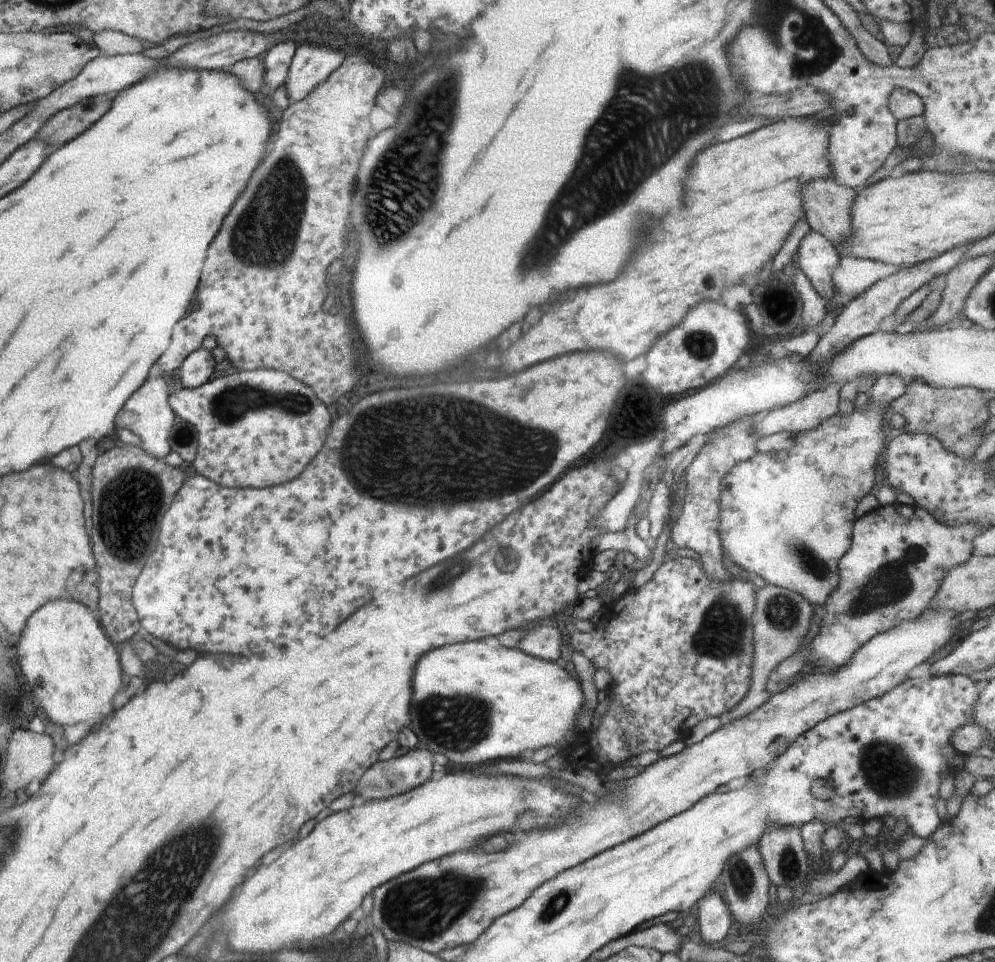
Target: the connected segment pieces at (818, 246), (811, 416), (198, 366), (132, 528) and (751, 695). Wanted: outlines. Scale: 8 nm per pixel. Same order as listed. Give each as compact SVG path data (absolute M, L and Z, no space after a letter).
M811 230L800 241L794 266L802 269L813 289L827 300L834 296L836 288L831 276L840 261L841 255L835 246L825 236Z
M830 381L820 389L814 389L811 393L800 397L797 401L786 405L778 410L774 408L768 413L756 417L753 422L753 431L761 437L774 433L789 432L793 436L803 435L805 432L814 430L823 424L825 420L832 418L838 413L839 390L845 382Z
M195 350L191 352L180 365L180 382L186 389L202 386L214 370L216 362L210 352Z
M118 440L114 444L97 456L93 466L90 538L99 582L97 611L108 636L122 645L142 631L138 610L132 602L134 583L156 546L160 518L170 508L186 475L178 466L160 462L142 447L120 444Z
M766 585L755 589L755 612L753 614L753 668L751 669L751 685L748 694L730 709L731 721L755 711L761 704L767 703L771 694L766 690L766 682L771 672L788 657L791 657L810 628L815 607L801 594L776 585Z

